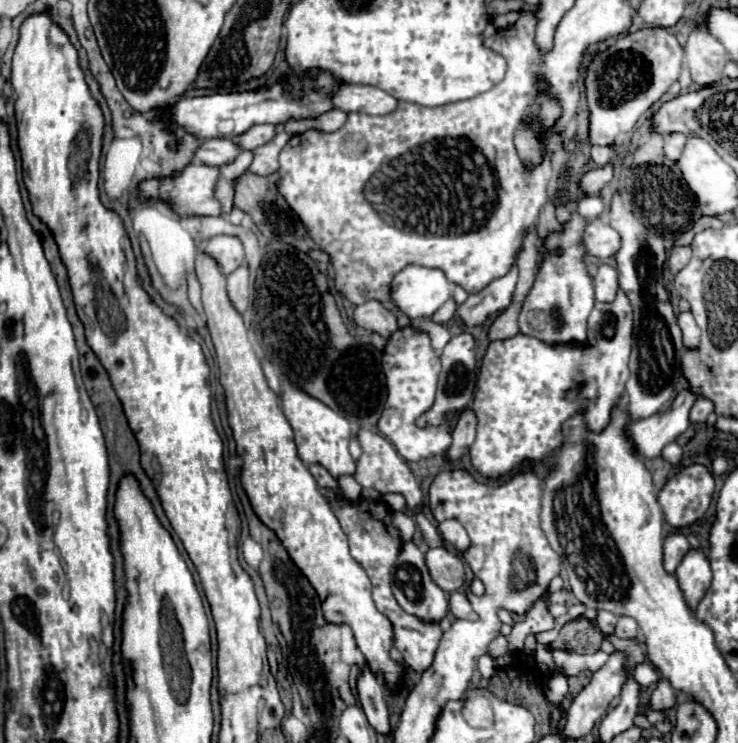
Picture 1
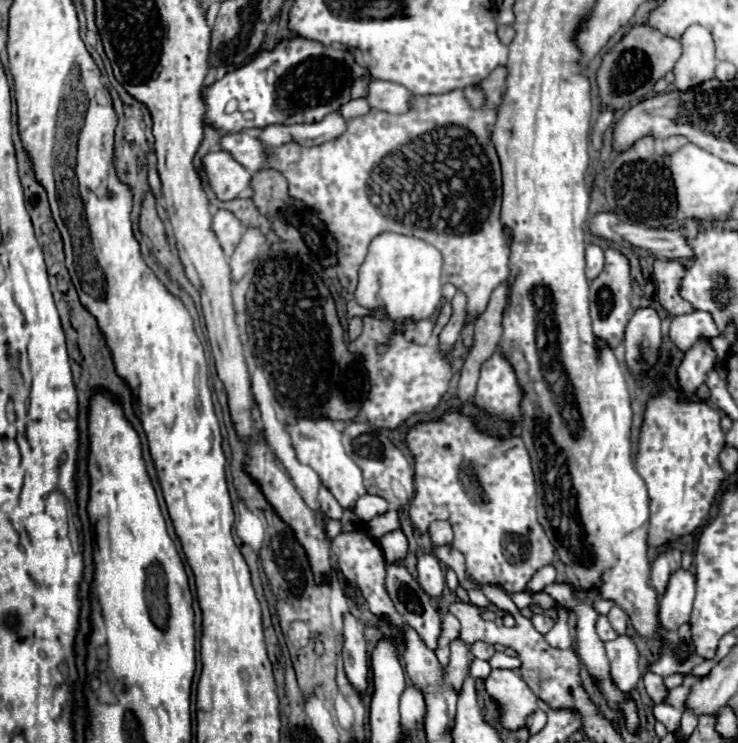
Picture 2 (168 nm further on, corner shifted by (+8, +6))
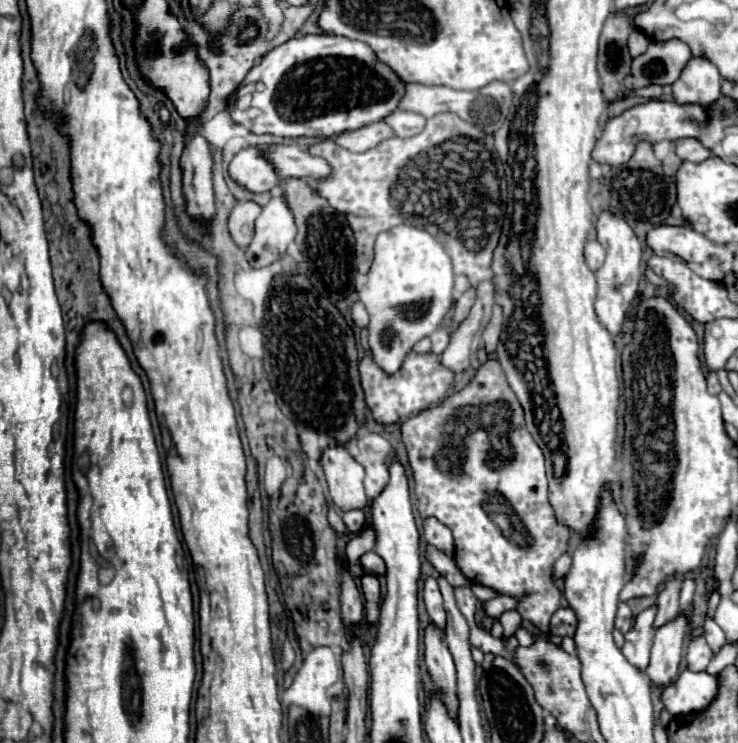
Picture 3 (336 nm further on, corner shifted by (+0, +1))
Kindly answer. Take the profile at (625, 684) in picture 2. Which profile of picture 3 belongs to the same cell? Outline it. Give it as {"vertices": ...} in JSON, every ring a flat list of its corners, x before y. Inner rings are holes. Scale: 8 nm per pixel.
{"vertices":[[656,606,642,610,636,616,632,630,628,630,624,634,626,642,624,642,622,654,628,658,628,662,632,662,640,670,644,670,650,660,650,646,652,646,652,638,654,638,654,626,652,626,654,614,656,614]]}

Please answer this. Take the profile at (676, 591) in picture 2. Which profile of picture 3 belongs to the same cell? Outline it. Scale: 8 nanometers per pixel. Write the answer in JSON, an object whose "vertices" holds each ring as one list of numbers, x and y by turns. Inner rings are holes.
{"vertices":[[678,614,678,618,660,626,654,634,650,664,646,666,644,674,658,688,672,684,680,672,682,646,688,636,686,624,688,624,688,618,684,614]]}

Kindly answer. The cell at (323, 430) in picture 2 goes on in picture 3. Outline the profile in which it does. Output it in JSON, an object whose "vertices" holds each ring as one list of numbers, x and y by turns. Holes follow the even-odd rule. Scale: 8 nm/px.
{"vertices":[[330,446,324,452,320,464,326,476,328,494,338,510,348,512,368,506,368,496,364,490,364,468,346,452,344,446]]}

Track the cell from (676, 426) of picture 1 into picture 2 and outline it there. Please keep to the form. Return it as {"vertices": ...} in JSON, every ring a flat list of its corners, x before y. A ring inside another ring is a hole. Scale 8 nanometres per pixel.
{"vertices":[[700,339,684,357,684,361,678,367,676,381,678,381,678,391,684,395,694,393,702,383,706,373,716,365,716,353]]}

